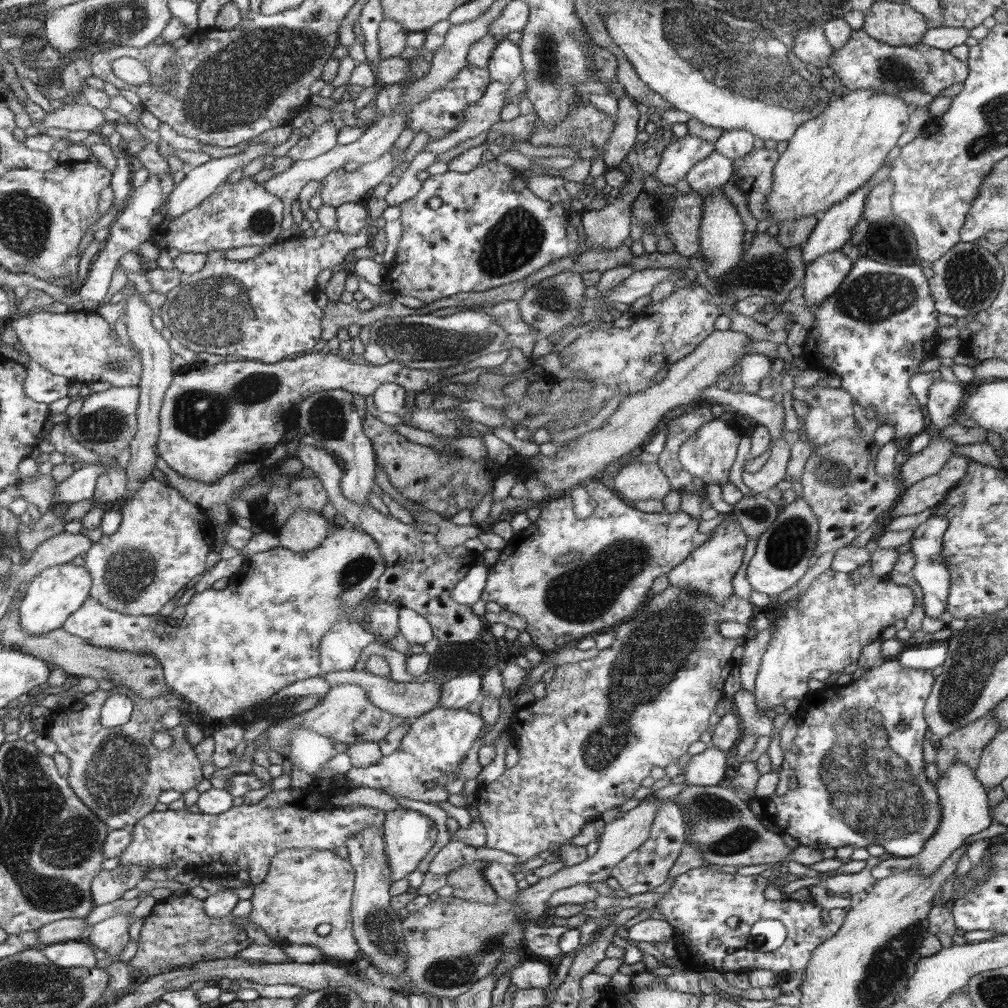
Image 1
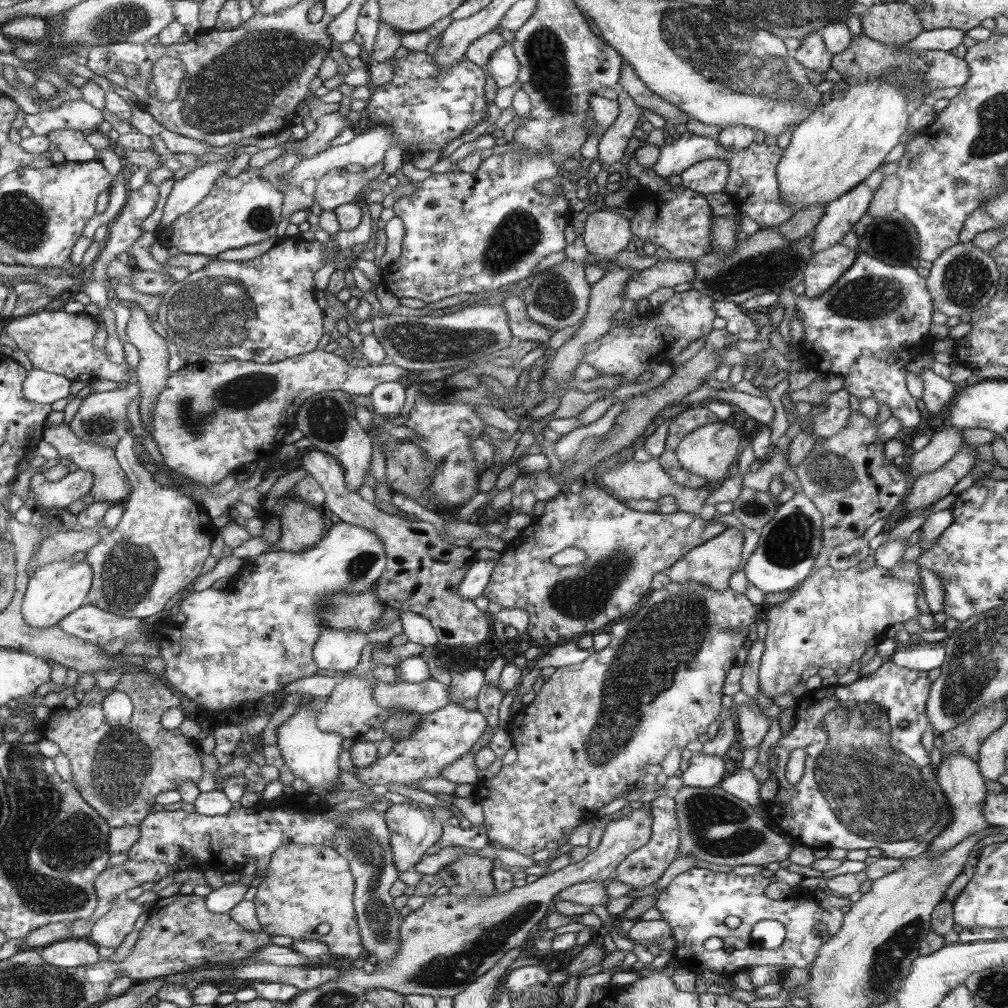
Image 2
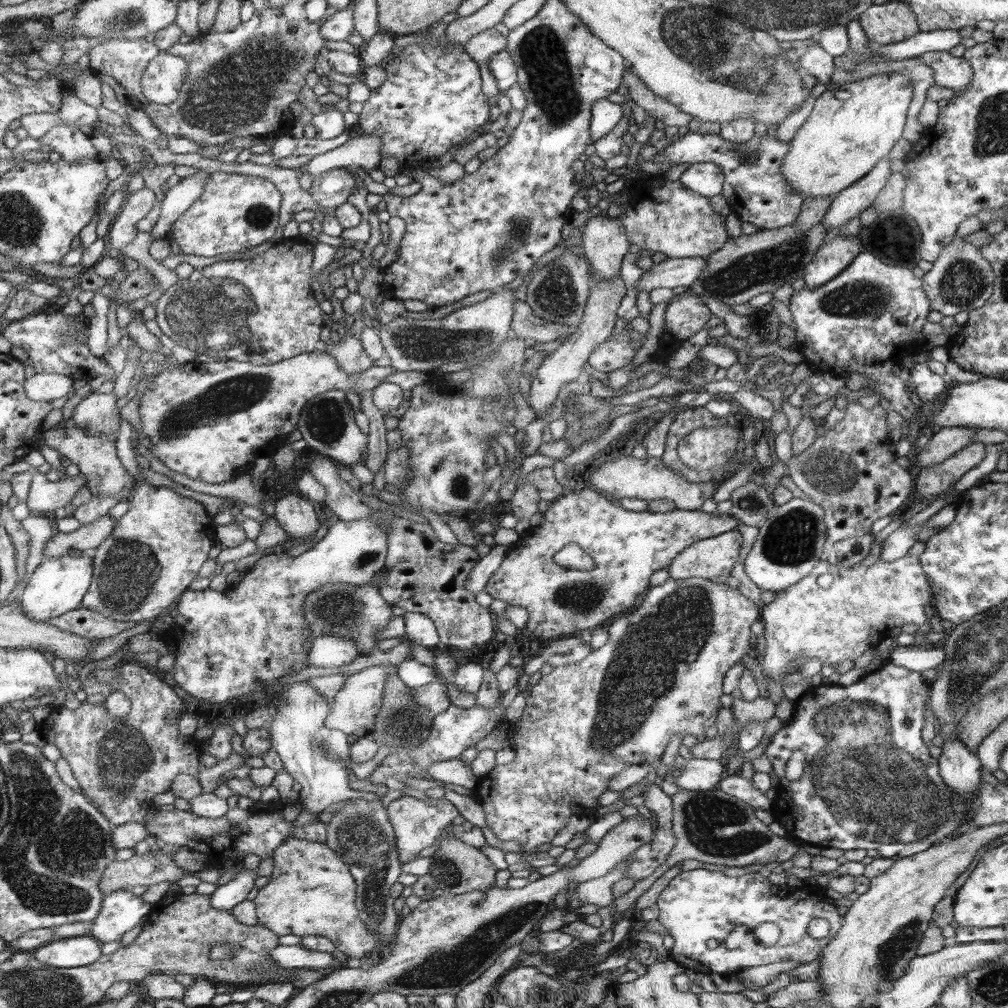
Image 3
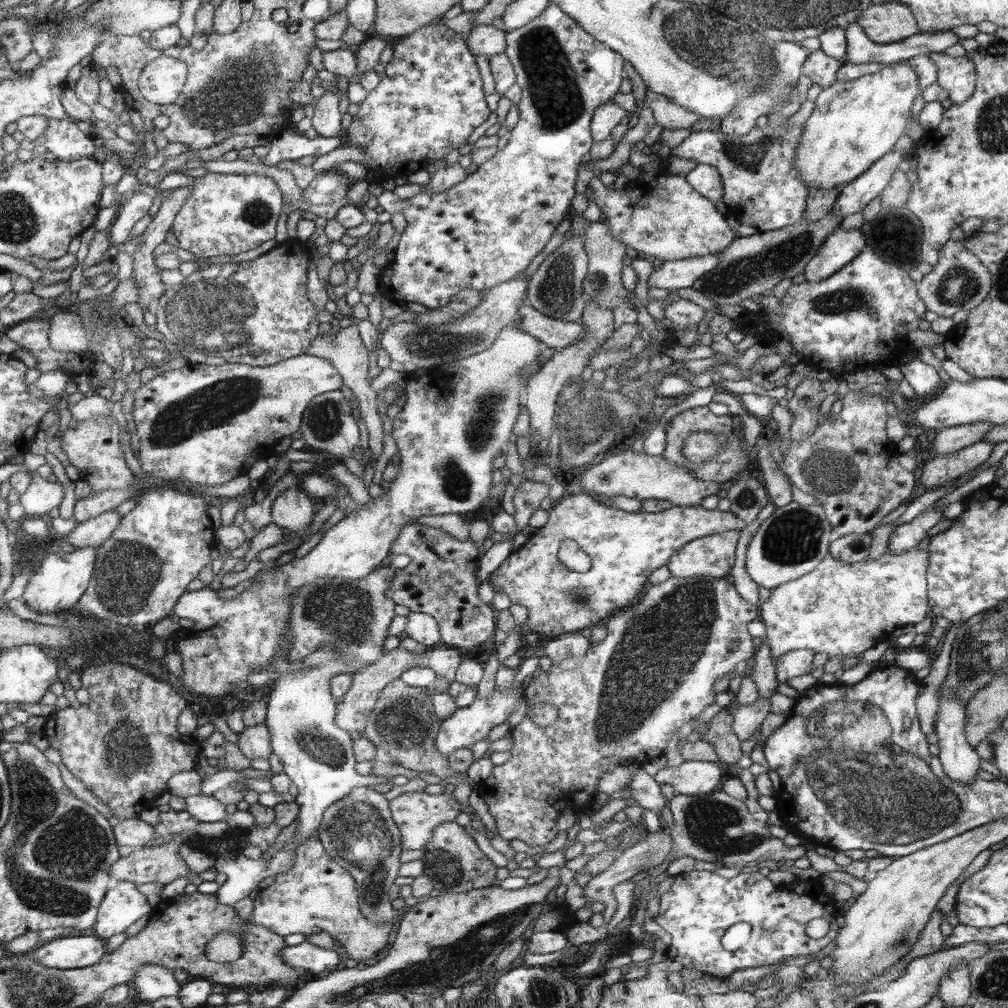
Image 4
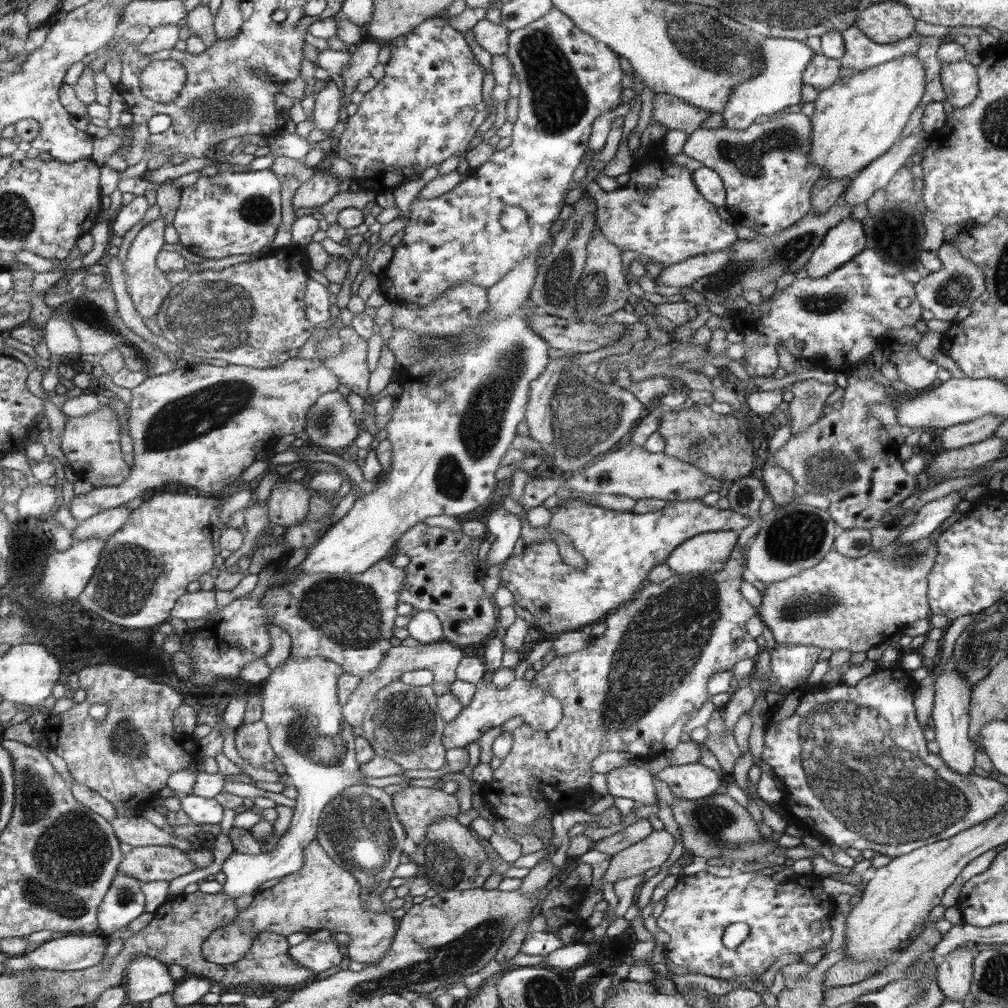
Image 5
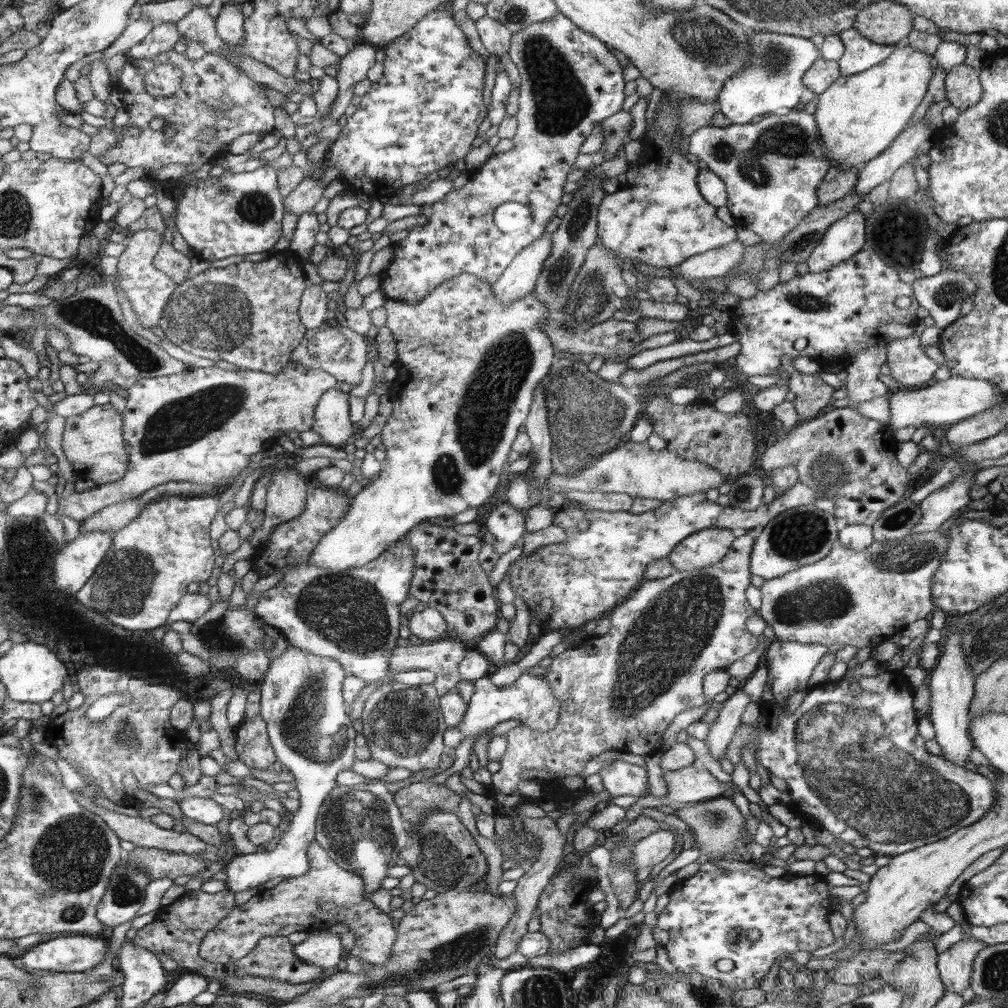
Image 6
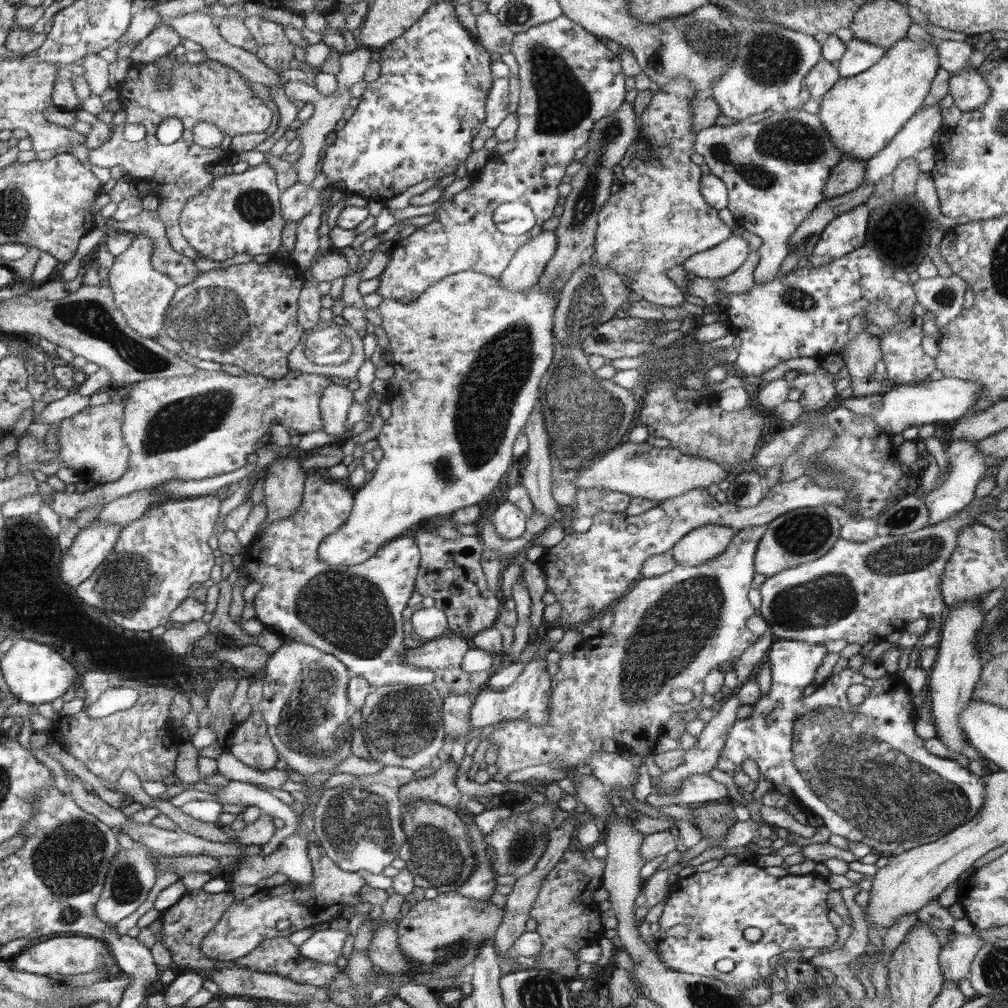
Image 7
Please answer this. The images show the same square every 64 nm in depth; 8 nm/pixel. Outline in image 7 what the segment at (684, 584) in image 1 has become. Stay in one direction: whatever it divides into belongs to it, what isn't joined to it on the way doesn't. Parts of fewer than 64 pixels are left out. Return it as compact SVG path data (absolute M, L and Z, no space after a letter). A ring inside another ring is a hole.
M706 525L685 535L671 551L678 565L698 566L720 557L732 542L734 530L722 525Z

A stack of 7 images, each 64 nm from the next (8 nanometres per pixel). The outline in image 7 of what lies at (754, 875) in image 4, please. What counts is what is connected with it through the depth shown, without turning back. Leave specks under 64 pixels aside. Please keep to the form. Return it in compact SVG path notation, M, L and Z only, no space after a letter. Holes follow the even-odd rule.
M742 863L740 865L718 865L710 872L694 872L688 877L679 877L669 886L668 901L664 903L663 913L659 919L660 930L667 931L676 924L686 924L690 928L684 938L667 936L662 941L656 941L657 951L662 952L666 967L674 972L699 974L708 976L726 985L744 991L756 987L760 978L766 978L770 974L770 958L782 954L784 950L792 950L796 946L802 948L826 948L836 942L838 931L832 922L826 918L828 906L826 896L830 892L830 886L826 878L816 872L807 875L784 873L783 876L768 876L762 867L754 866L754 863ZM749 926L760 928L762 937L760 941L752 943L743 935ZM732 958L735 962L732 972L724 973L716 970L716 962Z

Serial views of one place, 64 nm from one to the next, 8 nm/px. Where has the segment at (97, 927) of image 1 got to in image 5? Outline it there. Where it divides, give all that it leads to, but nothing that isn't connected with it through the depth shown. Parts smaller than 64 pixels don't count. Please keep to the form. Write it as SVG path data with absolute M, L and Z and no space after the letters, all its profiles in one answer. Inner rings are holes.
M118 871L106 898L98 908L99 934L110 936L146 912L141 884L139 880Z

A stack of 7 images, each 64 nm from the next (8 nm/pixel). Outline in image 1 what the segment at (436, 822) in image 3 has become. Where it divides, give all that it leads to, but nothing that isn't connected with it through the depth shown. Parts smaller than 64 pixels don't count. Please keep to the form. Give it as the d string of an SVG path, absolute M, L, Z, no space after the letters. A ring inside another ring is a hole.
M400 808L384 813L383 835L386 841L387 865L391 875L389 880L395 883L397 880L406 879L411 872L418 869L420 860L428 854L428 851L436 842L437 828L430 817L419 811Z

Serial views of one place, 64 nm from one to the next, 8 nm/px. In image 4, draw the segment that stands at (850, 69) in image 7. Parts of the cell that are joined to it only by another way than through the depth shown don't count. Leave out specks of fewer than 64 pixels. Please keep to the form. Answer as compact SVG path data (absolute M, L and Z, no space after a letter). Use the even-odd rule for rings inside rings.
M857 23L850 24L845 29L845 36L847 42L846 60L848 60L848 63L853 64L879 63L894 65L913 59L915 56L922 55L922 53L942 53L942 51L956 45L959 40L958 36L951 31L936 31L936 34L930 34L930 31L920 31L918 34L914 34L914 36L900 42L880 44L870 40Z

